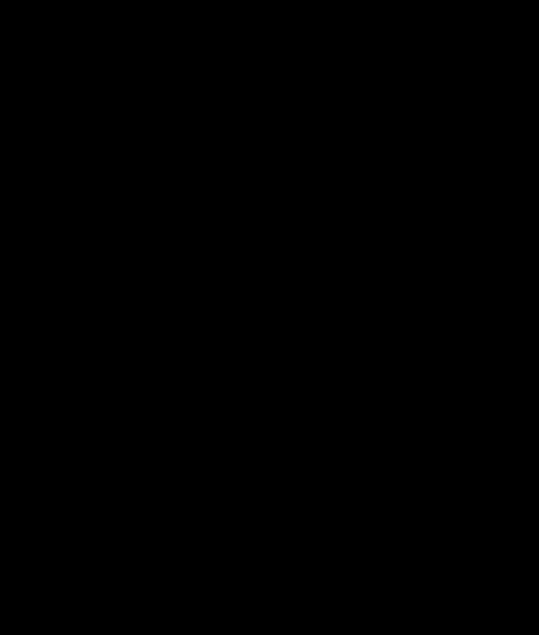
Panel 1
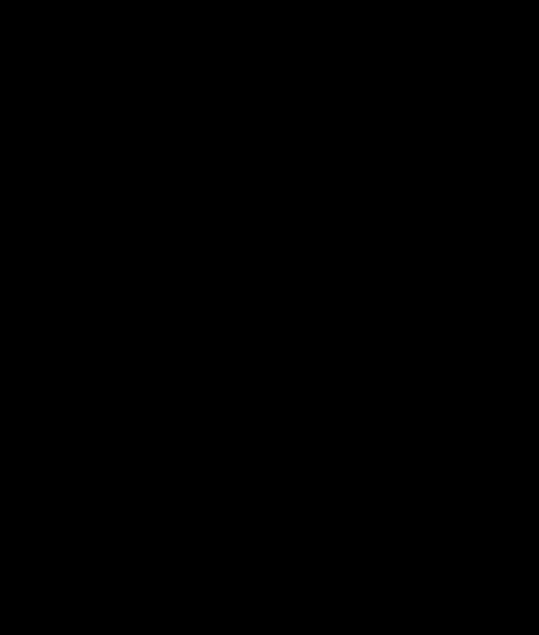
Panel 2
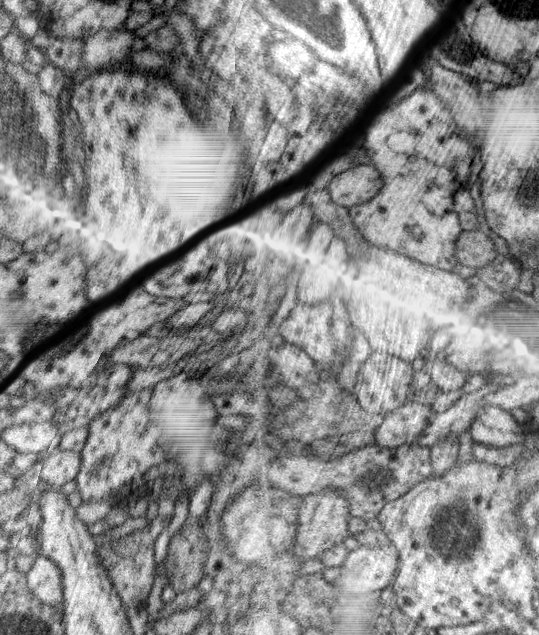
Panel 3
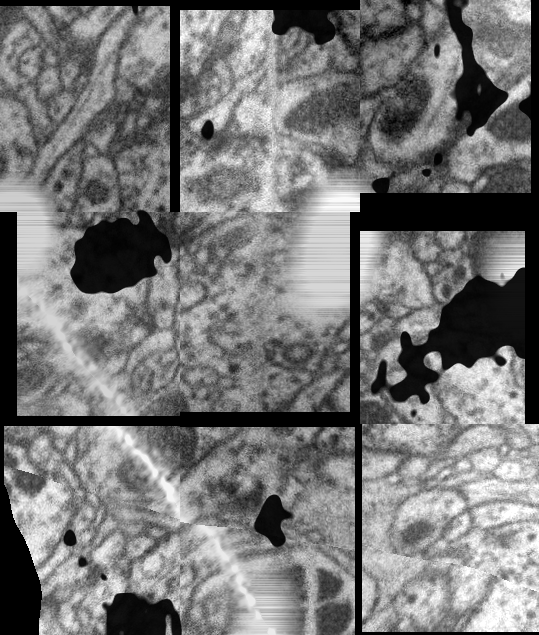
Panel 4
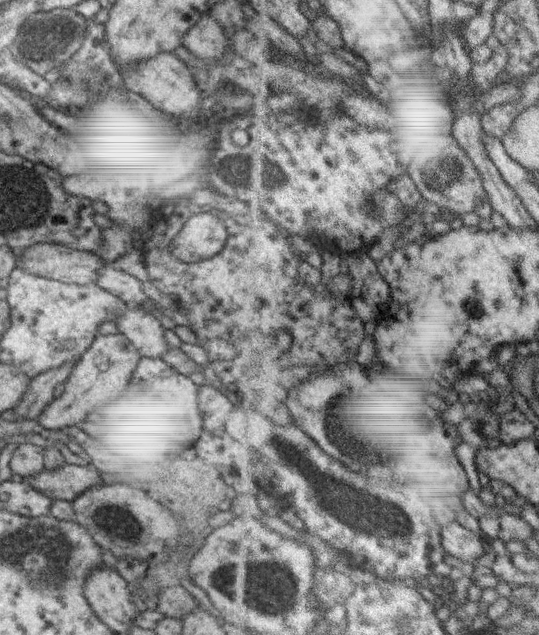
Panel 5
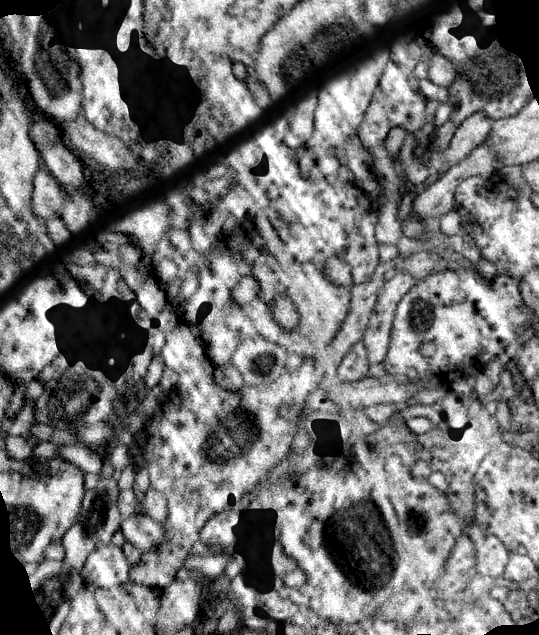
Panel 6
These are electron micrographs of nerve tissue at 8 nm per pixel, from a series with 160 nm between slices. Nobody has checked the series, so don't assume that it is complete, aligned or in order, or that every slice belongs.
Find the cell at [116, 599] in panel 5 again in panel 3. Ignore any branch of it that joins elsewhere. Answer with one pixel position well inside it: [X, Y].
[370, 569]

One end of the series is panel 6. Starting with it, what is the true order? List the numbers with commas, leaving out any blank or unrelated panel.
6, 4, 5, 3

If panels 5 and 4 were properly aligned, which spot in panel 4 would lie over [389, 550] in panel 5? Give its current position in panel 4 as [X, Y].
[176, 582]

